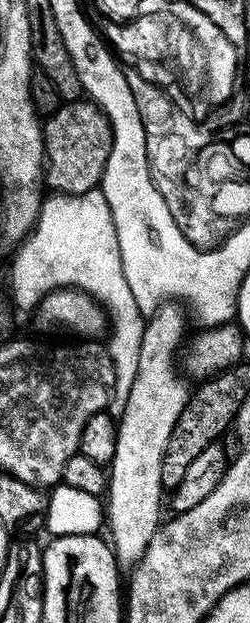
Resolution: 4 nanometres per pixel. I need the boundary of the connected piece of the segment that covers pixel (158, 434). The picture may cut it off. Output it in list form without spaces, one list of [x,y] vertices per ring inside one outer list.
[[[165,304],[155,317],[147,318],[142,335],[142,351],[138,355],[138,375],[134,379],[134,387],[130,387],[130,395],[123,402],[124,414],[119,414],[116,426],[116,450],[110,466],[108,492],[106,494],[106,525],[112,528],[110,544],[116,555],[117,566],[135,567],[142,559],[150,539],[160,528],[160,471],[162,455],[166,451],[166,443],[170,443],[170,435],[174,431],[174,423],[178,423],[178,415],[184,410],[184,405],[190,396],[189,390],[184,390],[176,371],[172,367],[172,355],[178,341],[184,335],[184,319],[176,313],[173,304]]]

